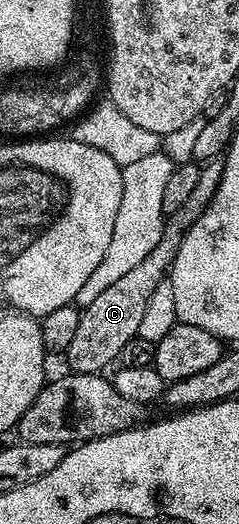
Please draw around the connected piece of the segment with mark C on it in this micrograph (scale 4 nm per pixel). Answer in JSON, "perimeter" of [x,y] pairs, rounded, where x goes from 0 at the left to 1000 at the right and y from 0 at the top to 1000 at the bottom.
{"perimeter":[[[900,302],[866,307],[833,323],[816,361],[787,370],[770,393],[707,406],[674,454],[657,458],[653,469],[623,481],[619,490],[603,492],[565,513],[536,515],[498,536],[452,546],[397,574],[372,578],[368,586],[339,590],[335,616],[268,674],[297,708],[393,716],[439,708],[435,702],[452,695],[473,697],[490,689],[506,662],[577,639],[586,616],[603,611],[603,597],[636,561],[653,557],[669,538],[699,529],[782,439],[833,420],[837,408],[900,376],[929,338],[933,303]]]}

